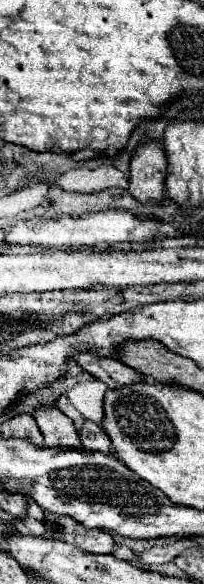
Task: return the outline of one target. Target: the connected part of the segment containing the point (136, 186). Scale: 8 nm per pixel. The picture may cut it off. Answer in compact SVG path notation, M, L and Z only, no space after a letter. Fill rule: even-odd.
M148 143L136 151L130 163L130 195L140 203L164 199L166 155L158 143Z

